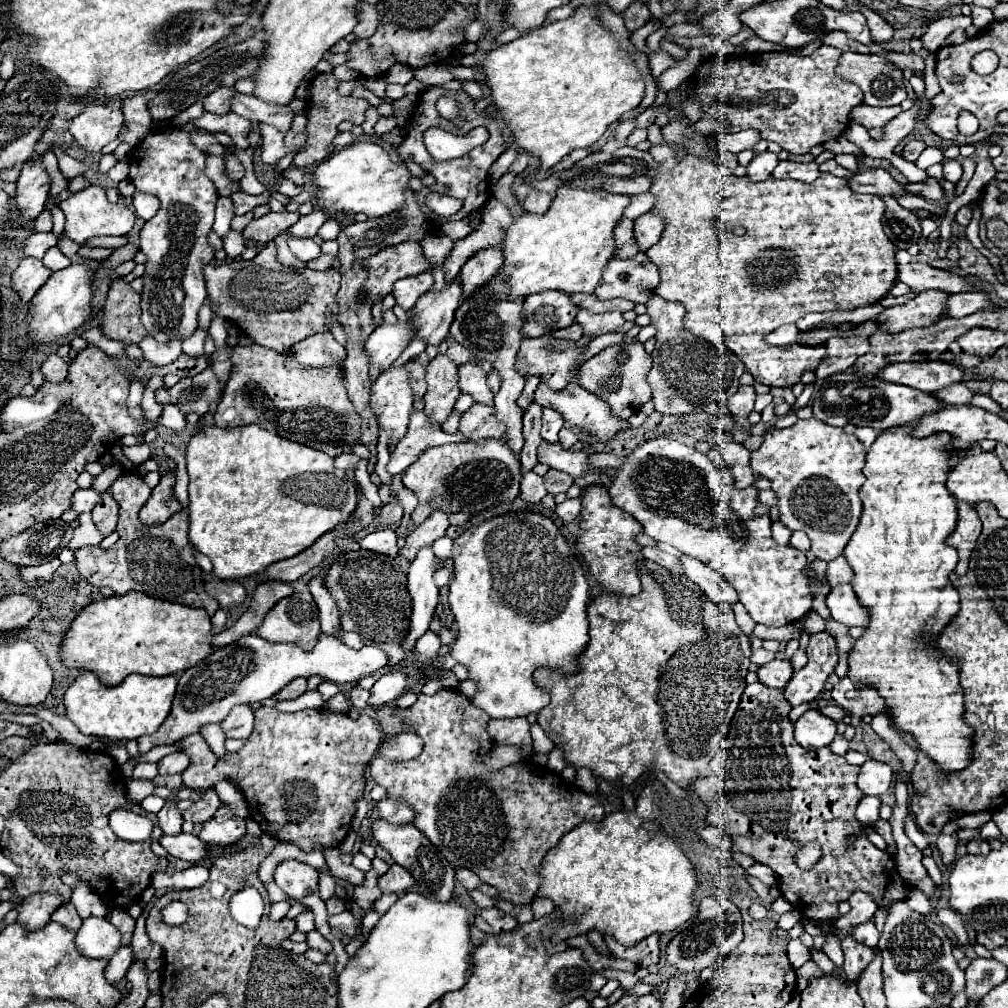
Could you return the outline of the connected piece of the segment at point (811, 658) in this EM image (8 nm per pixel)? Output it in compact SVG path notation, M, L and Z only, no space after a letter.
M814 633L810 637L810 645L806 649L808 665L792 675L790 683L784 687L784 697L790 705L800 705L804 701L812 701L824 689L826 677L838 665L838 649L836 639L826 633Z

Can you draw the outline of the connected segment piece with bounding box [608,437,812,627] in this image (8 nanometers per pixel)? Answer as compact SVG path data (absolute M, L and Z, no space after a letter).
M658 437L638 445L626 461L618 467L618 475L608 489L612 503L632 515L646 535L656 541L670 543L678 551L696 557L714 571L722 571L728 583L738 591L748 615L766 627L784 627L800 621L812 609L812 593L804 575L806 555L798 549L782 547L772 539L770 515L754 515L758 503L758 489L754 485L738 489L730 469L716 467L706 453L696 451L676 439Z

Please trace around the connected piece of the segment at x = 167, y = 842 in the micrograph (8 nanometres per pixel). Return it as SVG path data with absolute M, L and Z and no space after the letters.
M178 833L178 835L162 835L160 845L178 859L198 863L206 855L206 843L202 843L196 835L192 833Z

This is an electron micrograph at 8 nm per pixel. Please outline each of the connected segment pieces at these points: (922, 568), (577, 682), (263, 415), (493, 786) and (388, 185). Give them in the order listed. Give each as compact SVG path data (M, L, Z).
M906 425L906 427L894 427L894 431L880 431L876 441L870 445L868 449L868 455L866 455L866 465L864 465L864 475L866 475L866 483L860 487L860 499L864 503L864 509L862 509L862 517L860 517L860 523L858 523L858 529L854 531L854 537L850 539L850 543L846 545L846 559L850 563L850 567L854 569L854 591L860 599L860 603L864 607L870 609L870 623L866 625L866 633L854 643L852 651L850 651L850 671L848 675L852 677L854 683L862 683L862 685L872 685L880 691L880 695L886 699L886 707L888 707L888 713L894 717L896 721L896 727L900 731L906 731L906 733L912 733L918 741L918 747L930 757L934 759L940 769L944 771L958 771L958 769L964 769L968 763L970 763L970 747L972 747L972 729L964 723L962 719L962 711L964 711L964 705L962 705L962 687L960 687L960 681L958 681L958 667L948 661L946 657L940 657L938 651L934 651L932 647L926 647L924 643L918 641L918 637L922 633L928 633L928 635L936 635L940 629L944 629L950 619L958 613L958 591L954 589L954 585L950 583L950 573L956 569L956 561L958 561L958 553L954 551L954 547L950 547L946 543L946 539L954 533L954 527L956 527L956 521L958 521L958 511L956 511L956 499L954 495L948 493L946 489L946 477L948 477L948 471L950 471L950 443L954 439L950 439L950 435L928 435L926 439L918 439L914 435L910 435L912 431L912 425Z
M640 559L638 561L638 573L640 573L640 581L642 581L642 591L638 595L624 597L624 595L614 595L614 593L608 593L608 591L600 591L600 595L596 595L590 601L590 605L588 605L590 641L588 641L586 649L578 655L578 667L580 669L576 673L568 673L566 675L566 673L554 671L552 667L538 667L534 671L534 683L550 691L550 703L538 713L538 723L546 731L546 735L554 741L554 745L564 749L564 755L566 755L570 765L588 767L600 779L612 781L616 785L630 785L644 771L648 771L648 767L656 765L674 783L678 783L684 789L696 777L706 777L706 775L712 773L708 763L720 751L722 739L728 733L732 715L738 709L740 695L744 693L744 687L746 687L746 679L744 677L746 677L748 667L750 667L750 637L742 633L742 629L738 627L730 607L724 605L724 609L722 609L718 603L710 601L704 595L704 591L698 585L694 585L688 577L684 577L684 575L676 577L666 567L660 567L658 563L654 563L650 559Z
M260 345L232 347L230 359L232 359L232 371L228 387L224 389L218 411L214 413L214 421L218 423L218 427L258 423L260 427L266 427L268 431L278 433L284 439L308 445L330 457L352 453L352 447L360 443L362 435L360 415L356 413L352 401L346 395L346 371L342 365L344 361L336 361L328 367L304 367L298 363L294 353L278 353Z
M440 689L440 691L438 691L436 695L432 695L432 697L428 697L428 695L418 695L418 701L416 701L410 709L406 709L406 721L408 721L408 723L412 725L412 729L422 737L422 741L424 741L422 753L420 753L416 759L412 759L412 761L394 761L394 763L388 761L388 759L386 759L384 755L380 755L380 753L374 755L374 759L372 759L372 763L370 763L370 775L372 775L372 779L374 779L378 785L382 785L390 795L394 795L394 799L404 799L408 805L414 807L414 811L416 811L414 825L440 849L440 853L448 859L448 863L450 863L454 869L464 867L464 869L474 871L484 883L496 887L498 893L500 893L500 897L506 899L506 901L512 901L512 903L516 903L516 905L532 903L532 899L536 897L536 891L538 891L538 887L540 887L540 883L542 883L540 865L542 865L544 855L558 843L558 839L560 839L564 833L568 833L570 829L574 829L578 823L582 823L582 821L592 821L592 823L602 821L604 809L602 809L598 797L596 797L596 795L590 795L590 793L584 793L584 791L578 789L574 783L568 783L568 781L562 783L562 779L560 779L556 773L550 775L546 767L544 767L544 771L542 771L542 767L536 765L536 763L532 763L532 761L520 761L520 763L502 767L500 771L488 771L488 769L486 769L486 763L484 763L484 757L486 757L488 753L492 753L492 749L496 747L494 739L490 739L490 735L488 735L488 731L486 731L486 725L488 725L490 717L488 717L486 711L482 711L480 707L474 707L474 703L472 703L466 695L462 695L458 689Z
M356 141L340 151L336 151L330 159L324 159L314 171L314 183L318 185L318 205L330 213L366 213L368 217L382 217L398 211L404 205L404 193L408 189L410 171L404 163L396 163L392 155L372 143L372 141Z

